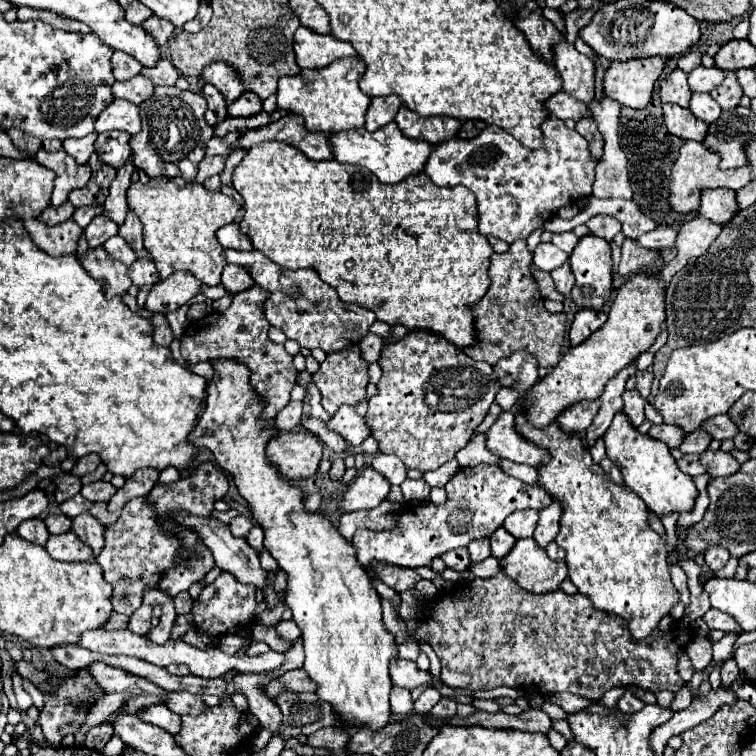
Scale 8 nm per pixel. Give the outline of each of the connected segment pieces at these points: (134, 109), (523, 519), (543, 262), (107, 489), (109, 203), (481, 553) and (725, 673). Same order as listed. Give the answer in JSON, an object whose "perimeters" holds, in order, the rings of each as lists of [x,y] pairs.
{"perimeters":[[[[112,100],[100,116],[94,122],[96,132],[108,132],[108,130],[124,130],[128,134],[140,132],[140,116],[138,116],[138,106],[134,106],[128,100]]],[[[520,510],[520,512],[512,512],[512,516],[508,516],[508,520],[504,520],[504,528],[514,538],[530,538],[534,534],[536,522],[538,522],[536,510]]],[[[550,242],[538,244],[538,248],[534,250],[534,264],[544,272],[552,272],[554,268],[560,268],[566,260],[568,260],[568,254],[552,246]]],[[[104,480],[86,484],[86,486],[82,486],[82,490],[80,490],[80,494],[82,494],[86,500],[90,500],[90,502],[100,502],[100,500],[108,502],[108,500],[114,496],[114,492],[116,492],[116,488],[114,488],[110,482],[104,482]]],[[[130,158],[122,168],[118,168],[118,176],[110,184],[110,194],[108,194],[106,202],[102,204],[102,208],[104,208],[102,214],[106,218],[114,220],[118,226],[126,220],[126,212],[128,212],[126,190],[128,190],[128,184],[130,184],[132,170],[134,170],[134,164],[132,164],[132,158]]],[[[488,538],[472,540],[468,544],[468,550],[470,550],[470,560],[472,562],[480,562],[480,560],[484,560],[484,558],[490,556],[490,540]]],[[[734,659],[724,661],[721,671],[721,684],[730,687],[732,683],[740,677],[740,672]]]]}

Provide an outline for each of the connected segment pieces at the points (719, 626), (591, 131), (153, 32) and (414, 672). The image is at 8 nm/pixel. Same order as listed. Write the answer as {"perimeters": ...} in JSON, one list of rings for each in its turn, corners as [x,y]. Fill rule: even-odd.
{"perimeters":[[[[710,608],[706,614],[704,614],[704,620],[706,624],[712,628],[712,630],[722,630],[722,632],[734,632],[738,630],[740,632],[740,626],[736,624],[736,620],[732,620],[732,616],[724,614],[724,612],[716,612],[714,608]]],[[[586,116],[582,120],[578,120],[576,124],[576,130],[590,142],[590,148],[594,152],[594,156],[602,156],[602,136],[600,136],[600,130],[596,126],[596,120],[592,116]]],[[[156,16],[146,20],[142,24],[142,28],[156,40],[158,46],[164,46],[168,42],[168,38],[172,36],[172,32],[174,32],[174,26],[168,20],[162,20],[162,18],[156,18]]],[[[392,658],[390,664],[390,676],[392,676],[392,684],[394,686],[402,686],[406,690],[414,690],[418,686],[426,686],[432,688],[432,680],[434,676],[428,670],[420,670],[416,666],[416,662],[412,660],[402,660],[402,658]]]]}

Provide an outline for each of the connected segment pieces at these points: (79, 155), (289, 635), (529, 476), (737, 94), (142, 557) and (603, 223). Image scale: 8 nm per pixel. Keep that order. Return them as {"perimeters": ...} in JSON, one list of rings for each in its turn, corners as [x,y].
{"perimeters":[[[[96,132],[84,136],[84,138],[68,138],[62,142],[64,150],[78,162],[78,164],[86,164],[90,154],[94,152],[94,140],[96,140]]],[[[282,620],[282,622],[276,626],[276,632],[278,632],[280,638],[284,636],[284,640],[292,640],[292,642],[300,636],[300,628],[296,626],[294,620],[288,620],[288,622]]],[[[502,460],[498,466],[504,468],[504,472],[508,472],[510,476],[526,482],[526,484],[538,484],[538,470],[532,468],[532,466],[526,466],[526,464],[516,464],[516,462],[510,462],[510,460]]],[[[728,72],[726,74],[726,80],[716,90],[712,90],[710,96],[720,104],[722,110],[736,108],[738,102],[740,102],[740,98],[742,98],[742,88],[736,82],[736,74],[734,72]]],[[[146,498],[130,500],[116,524],[106,528],[108,548],[100,552],[96,562],[104,570],[104,578],[112,584],[112,606],[116,612],[130,616],[142,604],[142,592],[146,586],[158,586],[160,574],[176,564],[174,554],[180,548],[176,536],[168,536],[156,528],[152,508],[148,508]]],[[[600,214],[598,216],[592,216],[586,222],[586,226],[590,228],[590,232],[594,236],[600,236],[600,238],[604,238],[608,242],[620,232],[620,222],[614,216],[600,216]]]]}

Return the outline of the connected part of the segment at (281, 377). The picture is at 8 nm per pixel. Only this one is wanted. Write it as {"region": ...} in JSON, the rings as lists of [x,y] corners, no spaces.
{"region":[[[254,284],[252,288],[234,294],[232,306],[226,312],[210,312],[204,320],[188,324],[180,338],[182,358],[190,364],[230,358],[248,366],[250,384],[264,402],[262,420],[272,420],[290,402],[290,390],[298,378],[292,356],[284,350],[282,344],[274,344],[268,338],[270,322],[264,316],[264,304],[268,298],[270,292]]]}

